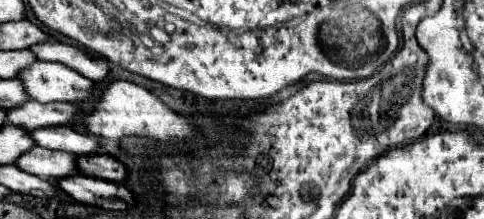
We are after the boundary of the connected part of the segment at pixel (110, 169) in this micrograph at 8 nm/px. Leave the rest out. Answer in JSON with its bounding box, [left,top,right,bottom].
[78,154,128,182]

